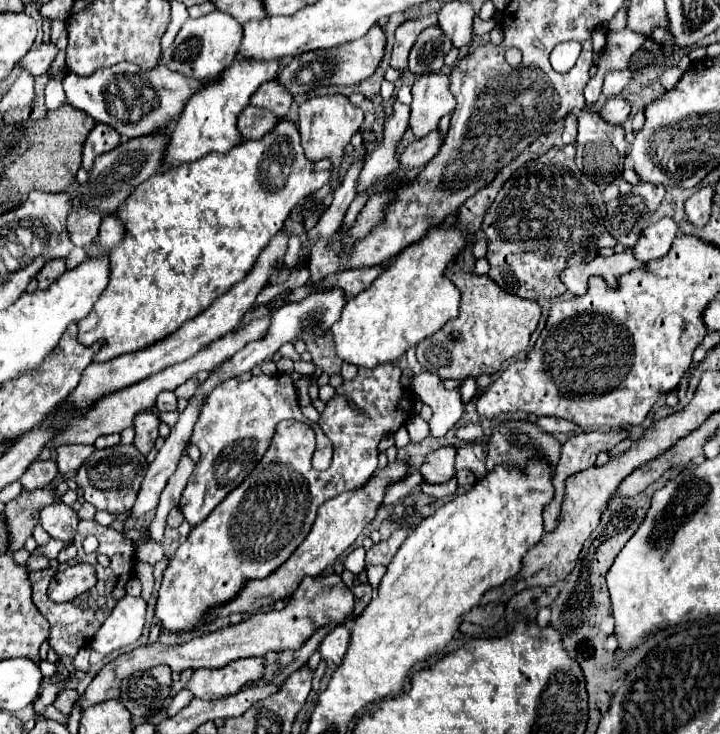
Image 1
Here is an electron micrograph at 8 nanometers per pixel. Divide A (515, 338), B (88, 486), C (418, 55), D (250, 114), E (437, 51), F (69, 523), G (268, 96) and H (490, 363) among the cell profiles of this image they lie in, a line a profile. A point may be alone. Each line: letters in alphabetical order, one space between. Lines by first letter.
A H
B
C E
D
F
G

